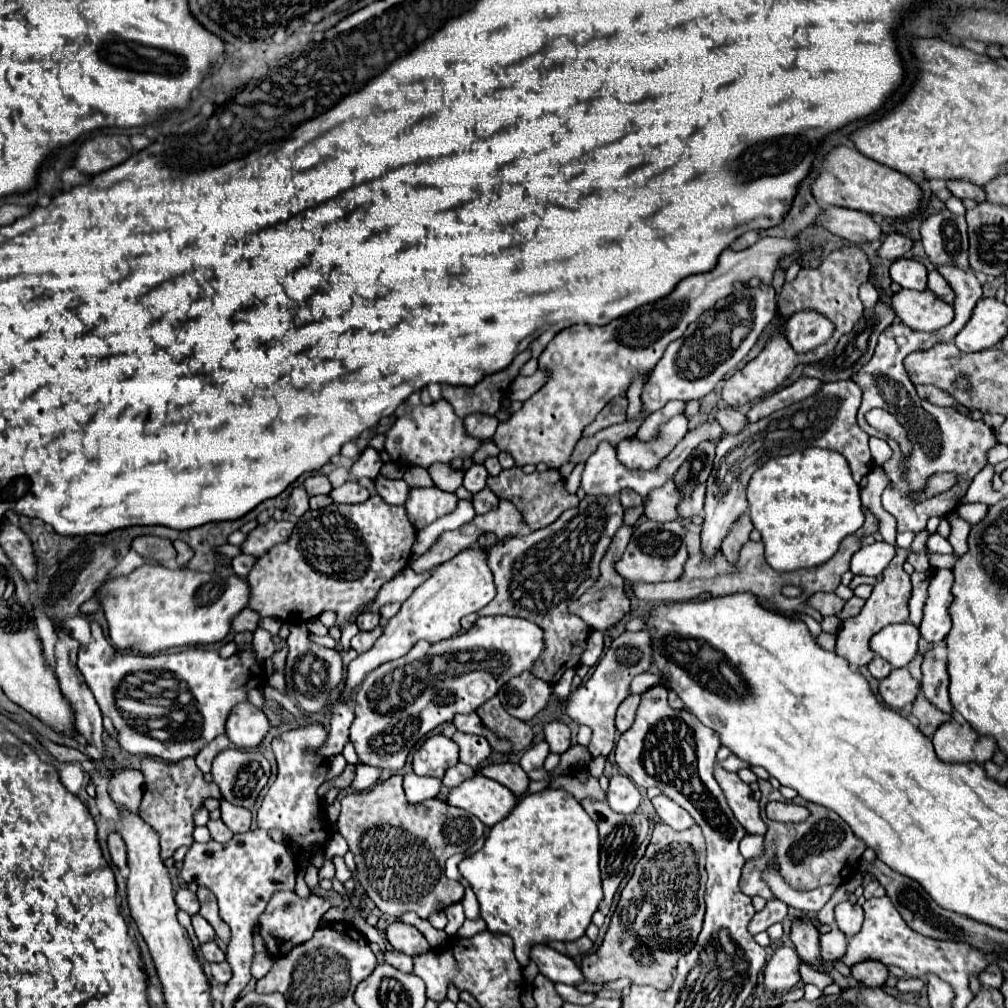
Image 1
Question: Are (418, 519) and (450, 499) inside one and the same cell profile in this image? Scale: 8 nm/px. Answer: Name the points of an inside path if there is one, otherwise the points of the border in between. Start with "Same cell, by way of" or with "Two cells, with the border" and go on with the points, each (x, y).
Same cell, by way of (433, 495)

